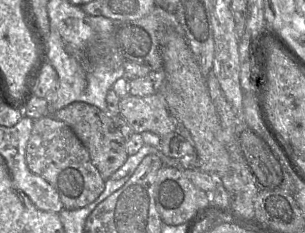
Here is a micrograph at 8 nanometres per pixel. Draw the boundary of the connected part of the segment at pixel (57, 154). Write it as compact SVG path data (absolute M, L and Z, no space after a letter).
M52 115L34 120L25 159L29 170L56 190L64 209L84 208L104 190L105 181L91 162L87 149L64 122L55 120Z

